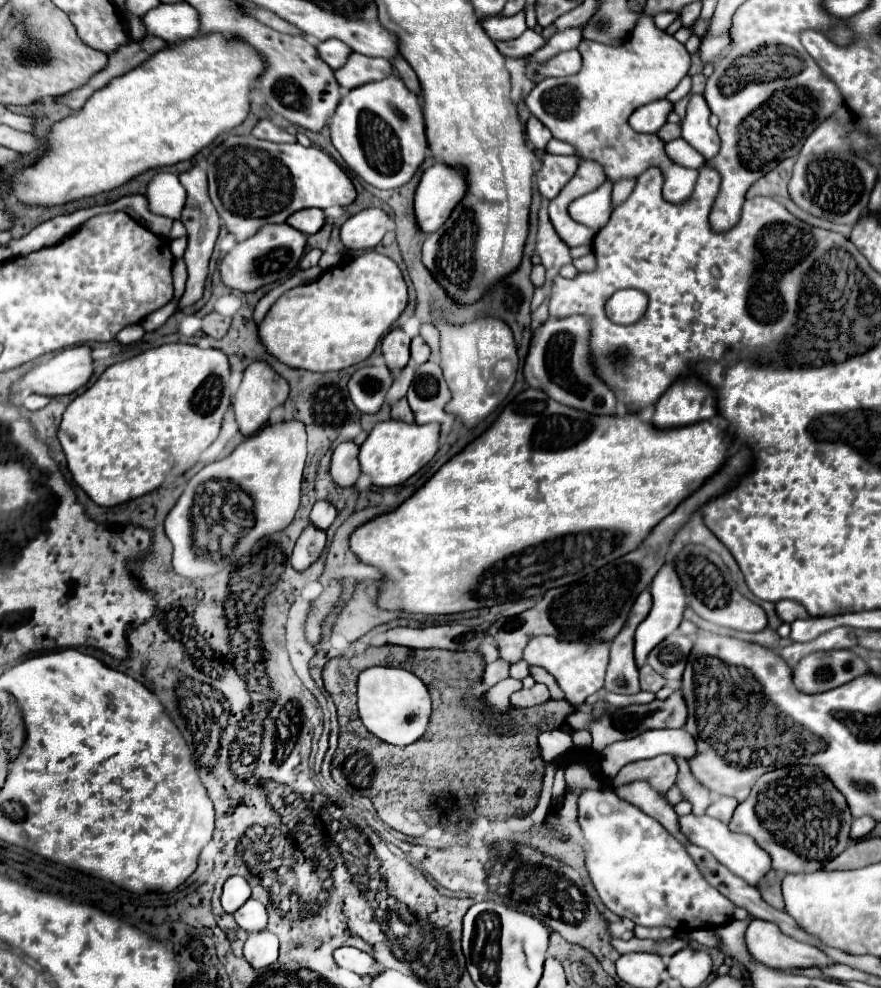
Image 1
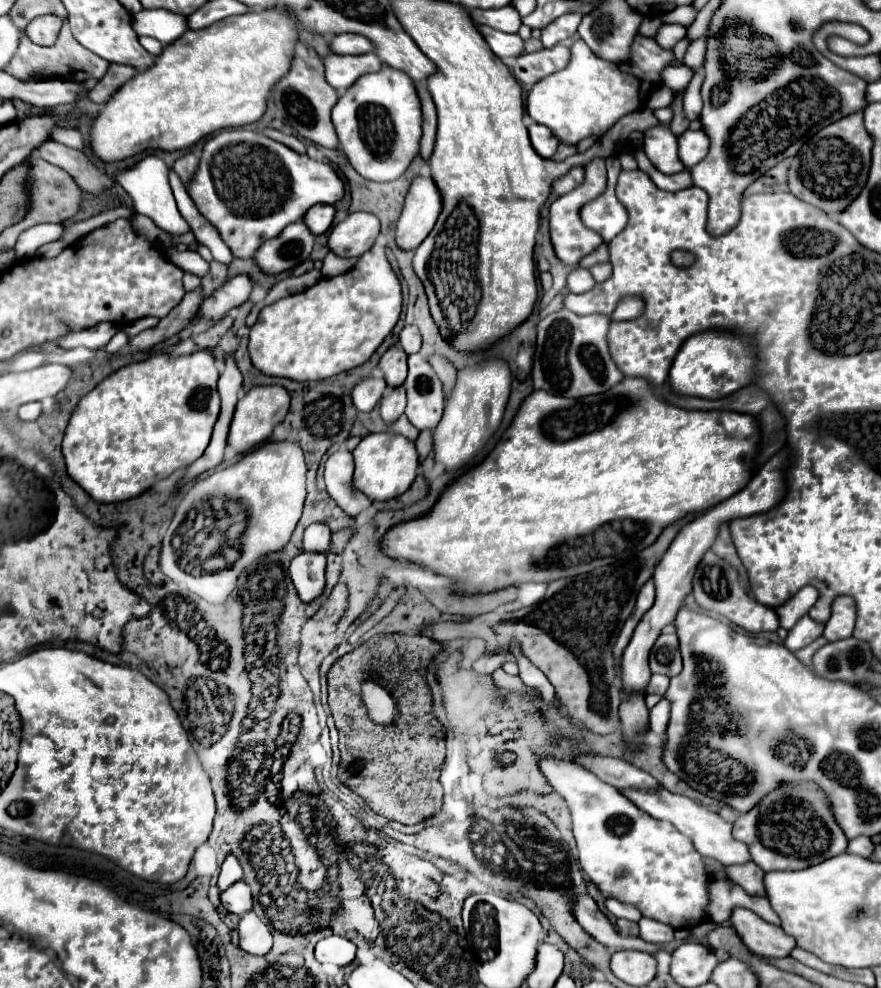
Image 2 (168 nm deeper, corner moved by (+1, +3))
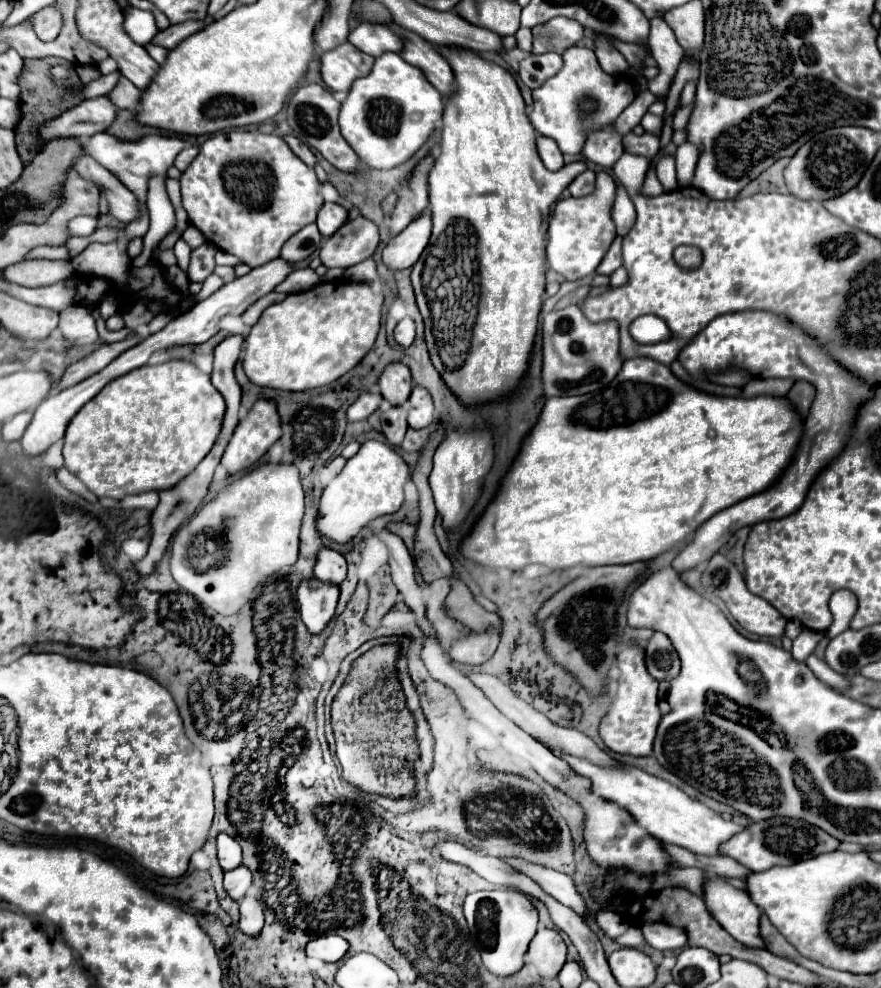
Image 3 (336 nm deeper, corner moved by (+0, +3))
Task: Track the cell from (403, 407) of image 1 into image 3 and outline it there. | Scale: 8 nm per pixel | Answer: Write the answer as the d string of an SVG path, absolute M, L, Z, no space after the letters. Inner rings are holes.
M430 426L428 428L422 428L422 430L408 428L406 438L402 442L402 450L406 450L406 452L418 452L418 450L422 450L426 446L430 434L432 434L432 428Z

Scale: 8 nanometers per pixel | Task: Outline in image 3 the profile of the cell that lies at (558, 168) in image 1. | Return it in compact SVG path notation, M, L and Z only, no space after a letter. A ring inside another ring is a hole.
M586 170L574 178L574 182L568 186L568 190L572 196L588 196L594 192L594 184L596 184L596 174L592 170Z

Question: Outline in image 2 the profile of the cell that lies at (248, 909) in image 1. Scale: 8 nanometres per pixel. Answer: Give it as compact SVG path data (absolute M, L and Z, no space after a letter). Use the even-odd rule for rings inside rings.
M241 880L237 884L233 884L225 894L221 894L221 904L227 912L231 914L247 914L253 910L253 896L251 896L251 888Z

